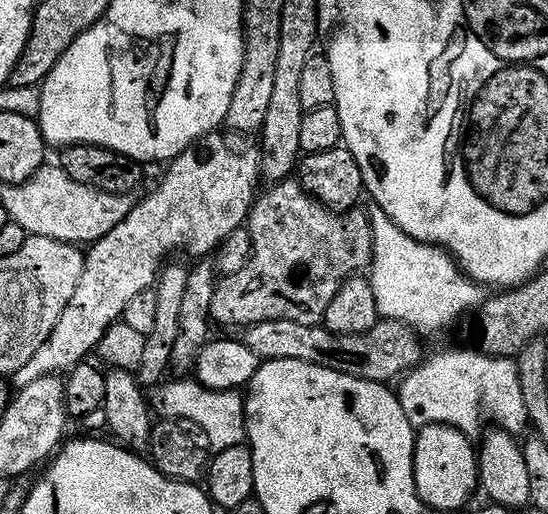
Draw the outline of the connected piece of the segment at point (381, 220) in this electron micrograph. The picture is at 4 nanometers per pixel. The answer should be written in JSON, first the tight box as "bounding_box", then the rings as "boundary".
{"bounding_box":[369,211,480,332],"boundary":[[[372,211],[370,218],[375,246],[369,279],[380,317],[419,332],[450,329],[462,308],[479,300],[480,285],[468,278],[444,249],[410,240],[383,212]]]}

